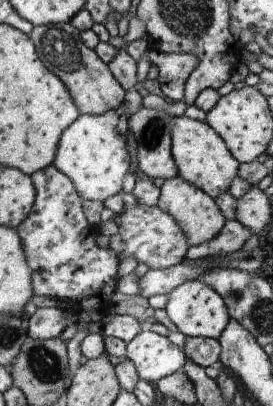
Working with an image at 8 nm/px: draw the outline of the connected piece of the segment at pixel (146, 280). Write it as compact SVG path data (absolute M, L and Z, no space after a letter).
M210 259L202 260L205 262L202 262L198 268L192 268L192 266L181 262L169 268L150 269L143 277L139 278L139 294L147 299L156 295L169 295L183 282L198 279L204 271L214 268L214 263L210 263Z

